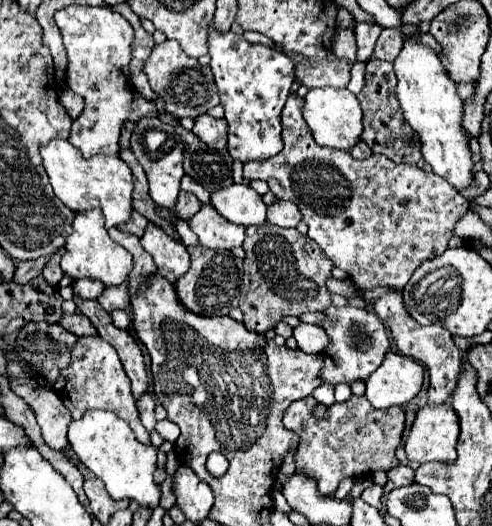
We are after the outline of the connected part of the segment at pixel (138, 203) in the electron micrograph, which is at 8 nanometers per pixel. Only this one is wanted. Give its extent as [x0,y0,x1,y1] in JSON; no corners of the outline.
[119,149,175,237]

